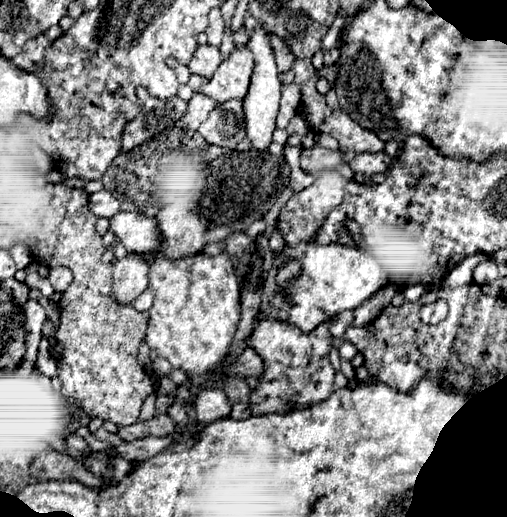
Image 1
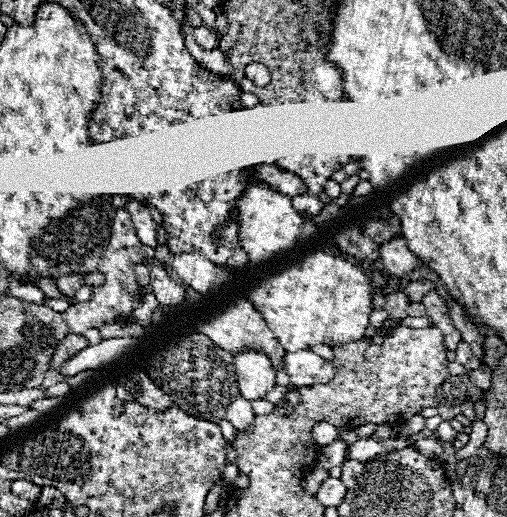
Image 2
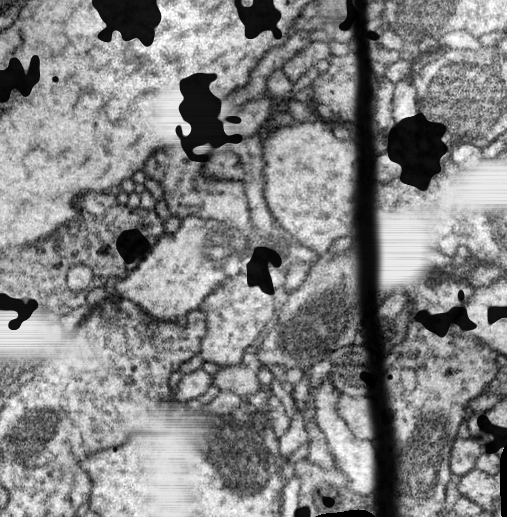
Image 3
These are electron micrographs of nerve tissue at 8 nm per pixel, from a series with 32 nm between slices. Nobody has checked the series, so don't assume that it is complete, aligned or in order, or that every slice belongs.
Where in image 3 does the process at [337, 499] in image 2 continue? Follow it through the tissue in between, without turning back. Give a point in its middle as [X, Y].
[466, 155]

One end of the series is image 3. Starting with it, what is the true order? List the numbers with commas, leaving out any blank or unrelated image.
3, 1, 2

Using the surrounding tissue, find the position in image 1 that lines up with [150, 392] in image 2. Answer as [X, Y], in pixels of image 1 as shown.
[143, 129]

